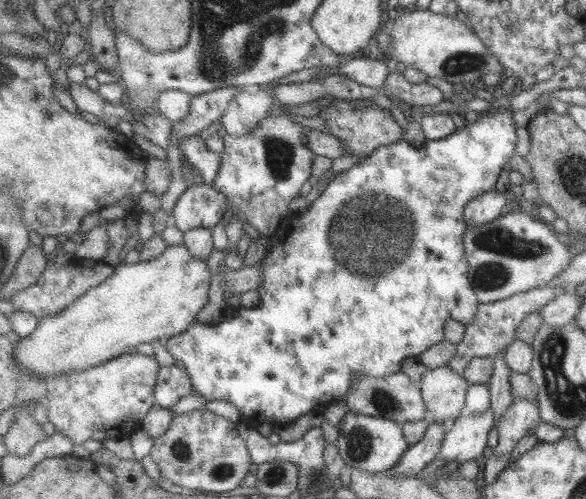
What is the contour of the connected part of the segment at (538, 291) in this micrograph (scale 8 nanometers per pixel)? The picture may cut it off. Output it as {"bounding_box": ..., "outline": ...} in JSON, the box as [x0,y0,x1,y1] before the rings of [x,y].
{"bounding_box":[449,285,563,375],"outline":[[[545,285],[527,290],[526,293],[514,294],[511,298],[506,298],[505,300],[480,304],[475,320],[466,326],[465,339],[457,345],[457,354],[449,362],[451,369],[463,375],[467,370],[468,364],[474,358],[495,358],[499,356],[499,353],[517,338],[517,328],[519,328],[519,324],[523,322],[523,319],[529,313],[555,299],[555,297],[563,293],[563,290],[563,286]]]}

